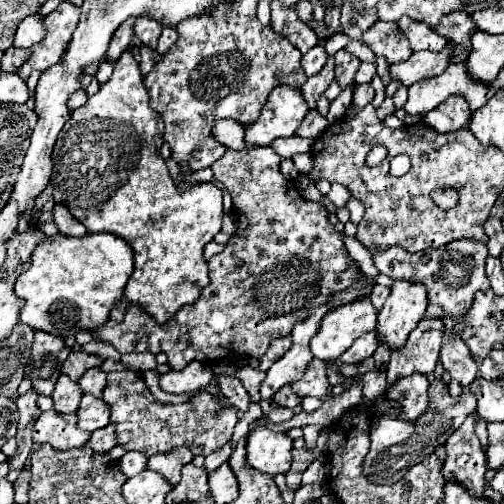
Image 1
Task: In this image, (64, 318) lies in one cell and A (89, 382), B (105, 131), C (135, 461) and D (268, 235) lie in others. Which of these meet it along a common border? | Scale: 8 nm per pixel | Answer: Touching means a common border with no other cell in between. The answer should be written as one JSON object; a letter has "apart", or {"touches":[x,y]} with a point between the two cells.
{"A":"apart","B":{"touches":[129,246]},"C":"apart","D":{"touches":[101,325]}}

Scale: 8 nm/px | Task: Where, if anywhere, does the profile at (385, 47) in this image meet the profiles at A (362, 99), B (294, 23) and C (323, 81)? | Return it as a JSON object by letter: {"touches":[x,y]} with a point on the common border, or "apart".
{"A":"apart","B":"apart","C":"apart"}

